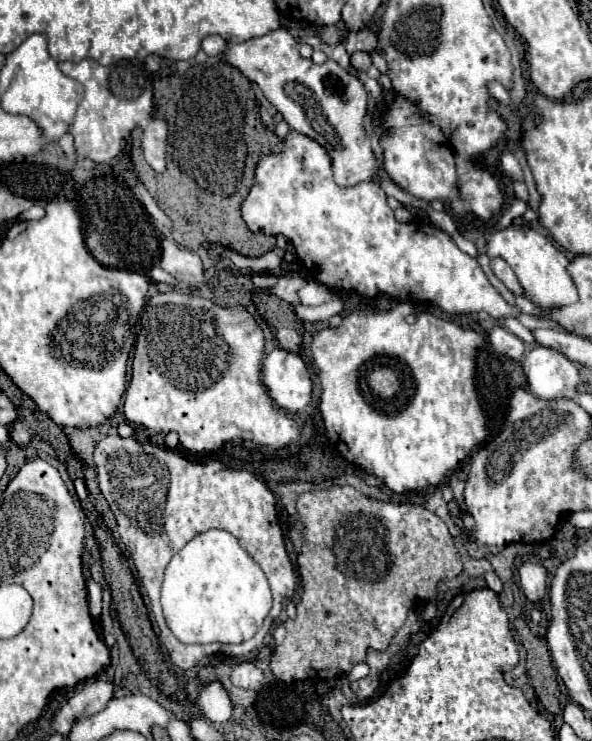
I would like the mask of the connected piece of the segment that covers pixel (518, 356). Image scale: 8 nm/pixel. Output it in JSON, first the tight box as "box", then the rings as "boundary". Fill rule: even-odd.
{"box":[488,325,526,361],"boundary":[[[502,325],[492,327],[492,331],[490,331],[490,335],[488,335],[488,341],[490,341],[490,345],[492,345],[492,349],[494,349],[496,353],[502,353],[502,355],[512,357],[512,359],[516,359],[516,361],[522,361],[522,357],[524,357],[524,353],[526,353],[526,345],[524,345],[514,333],[510,333],[510,331],[508,331],[506,327],[502,327]]]}

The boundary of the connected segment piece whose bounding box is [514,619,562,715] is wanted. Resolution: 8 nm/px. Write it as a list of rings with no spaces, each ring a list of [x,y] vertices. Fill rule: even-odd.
[[[516,619],[514,621],[518,639],[524,643],[528,657],[526,657],[526,667],[528,667],[528,679],[532,689],[536,691],[540,703],[546,707],[548,713],[558,715],[560,709],[560,687],[558,687],[558,677],[556,671],[552,669],[552,659],[546,643],[538,637],[532,635],[528,629],[526,621]]]

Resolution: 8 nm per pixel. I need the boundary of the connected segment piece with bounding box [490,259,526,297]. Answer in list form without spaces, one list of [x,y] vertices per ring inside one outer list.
[[[492,259],[492,261],[490,261],[490,267],[492,267],[494,275],[496,275],[514,295],[518,295],[518,297],[526,295],[524,289],[522,289],[522,285],[520,285],[520,281],[518,281],[518,277],[514,275],[514,271],[510,269],[510,265],[508,265],[504,259]]]

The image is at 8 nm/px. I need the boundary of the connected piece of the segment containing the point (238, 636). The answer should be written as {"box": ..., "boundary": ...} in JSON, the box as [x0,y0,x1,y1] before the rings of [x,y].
{"box":[162,529,272,643],"boundary":[[[222,529],[196,535],[166,567],[162,609],[168,627],[182,643],[242,643],[252,639],[270,605],[272,593],[264,571],[238,545],[238,539]]]}

